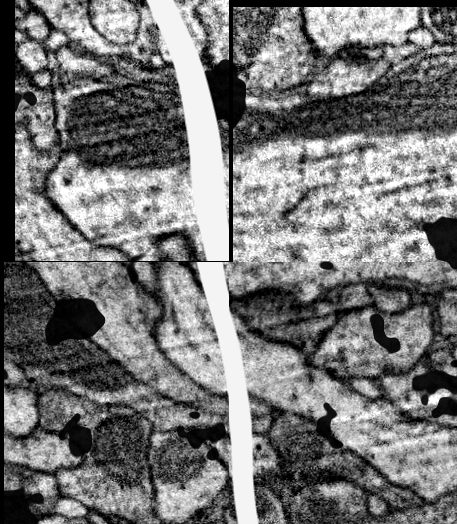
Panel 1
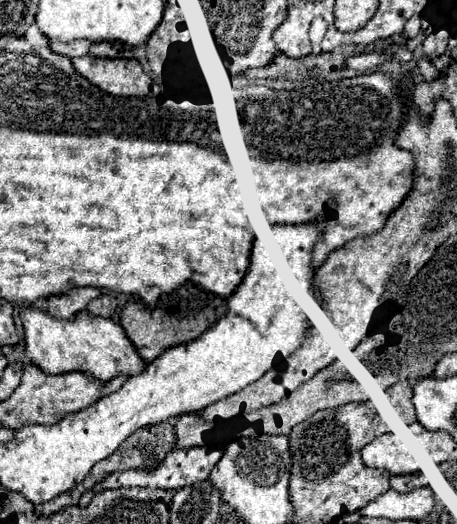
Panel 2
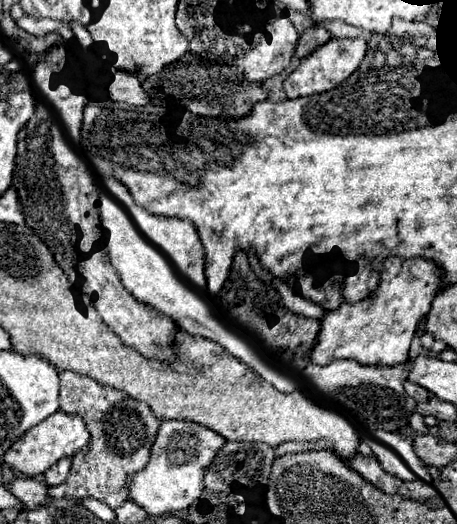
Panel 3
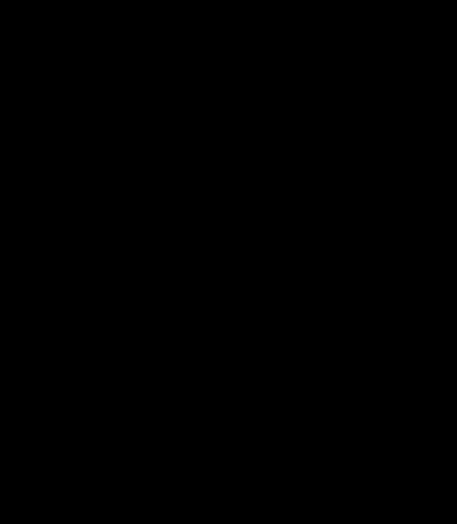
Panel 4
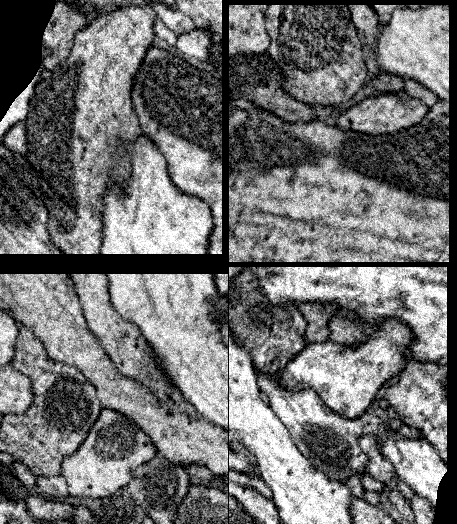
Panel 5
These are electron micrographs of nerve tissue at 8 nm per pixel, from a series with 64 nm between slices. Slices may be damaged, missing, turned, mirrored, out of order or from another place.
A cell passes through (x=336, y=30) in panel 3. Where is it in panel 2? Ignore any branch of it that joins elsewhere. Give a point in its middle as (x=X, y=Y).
(x=79, y=48)

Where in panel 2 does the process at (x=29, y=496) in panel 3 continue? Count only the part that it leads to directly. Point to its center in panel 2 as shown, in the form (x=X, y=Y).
(x=418, y=504)

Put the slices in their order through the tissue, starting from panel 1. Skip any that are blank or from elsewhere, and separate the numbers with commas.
1, 2, 5, 3

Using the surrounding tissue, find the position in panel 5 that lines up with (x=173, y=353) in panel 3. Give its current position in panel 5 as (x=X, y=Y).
(x=129, y=349)

